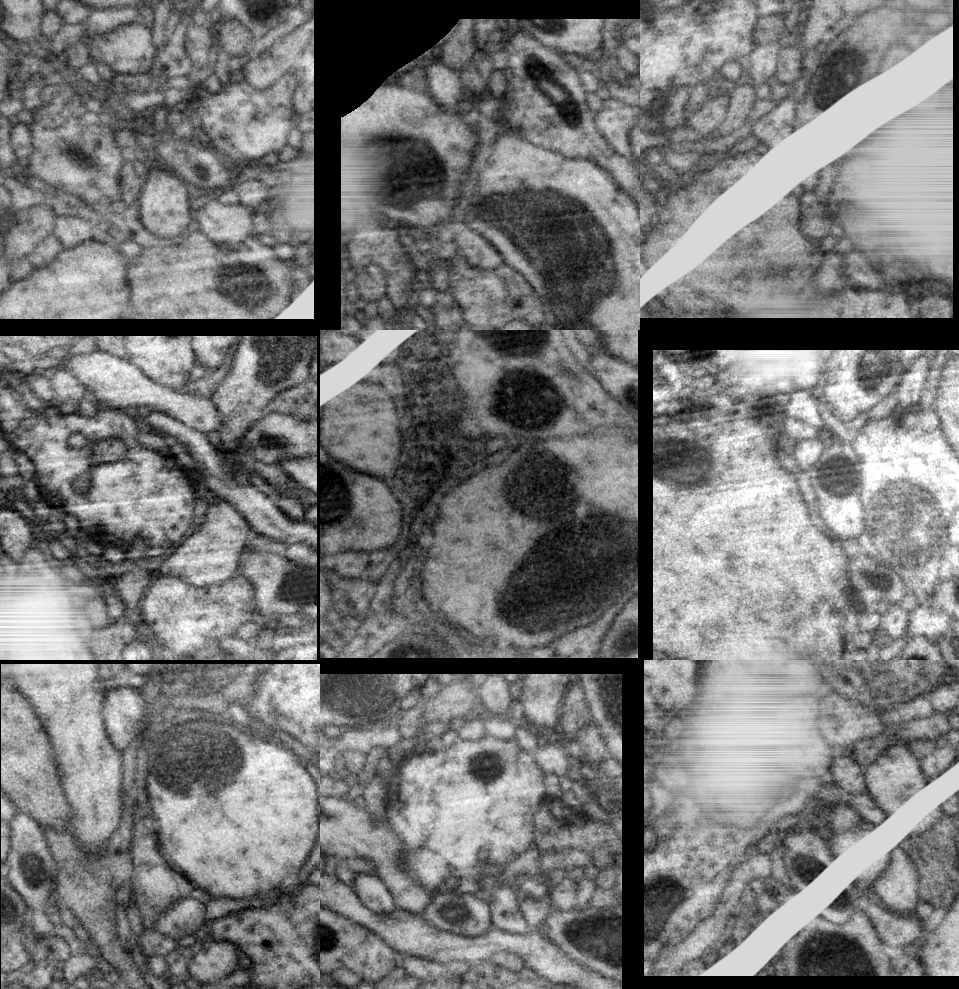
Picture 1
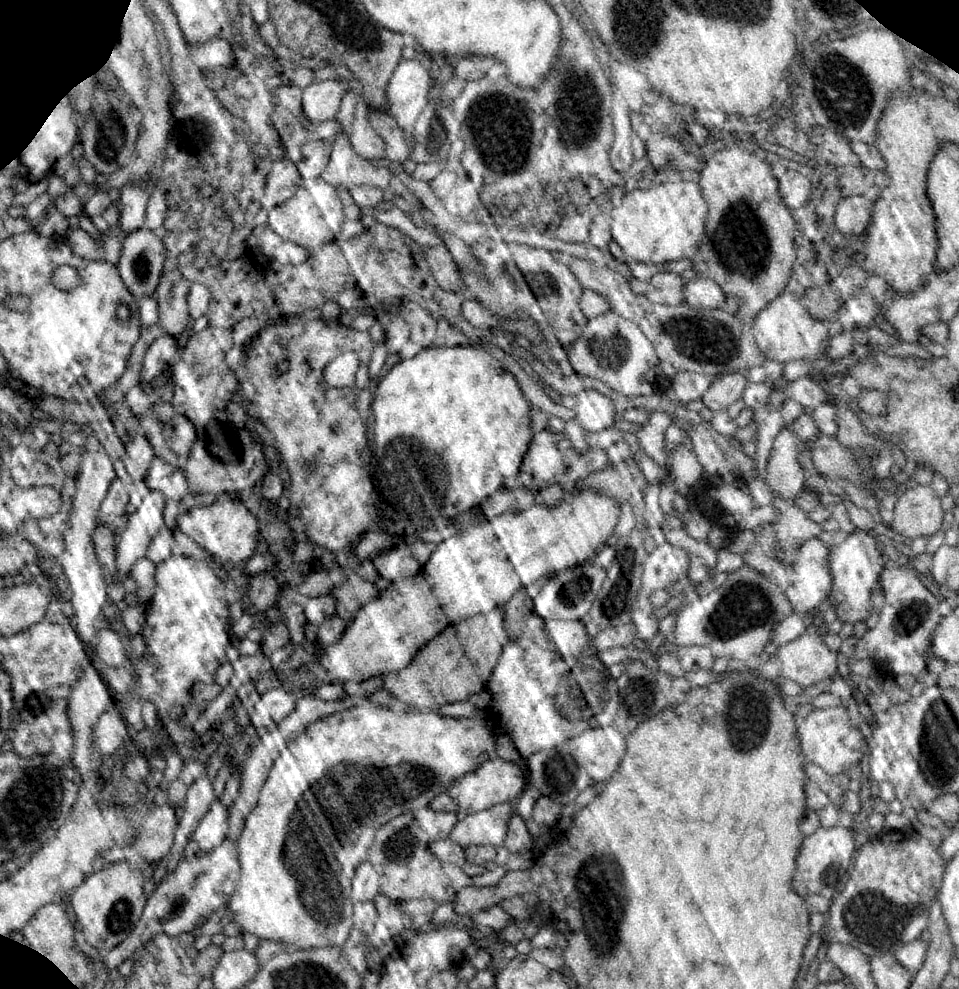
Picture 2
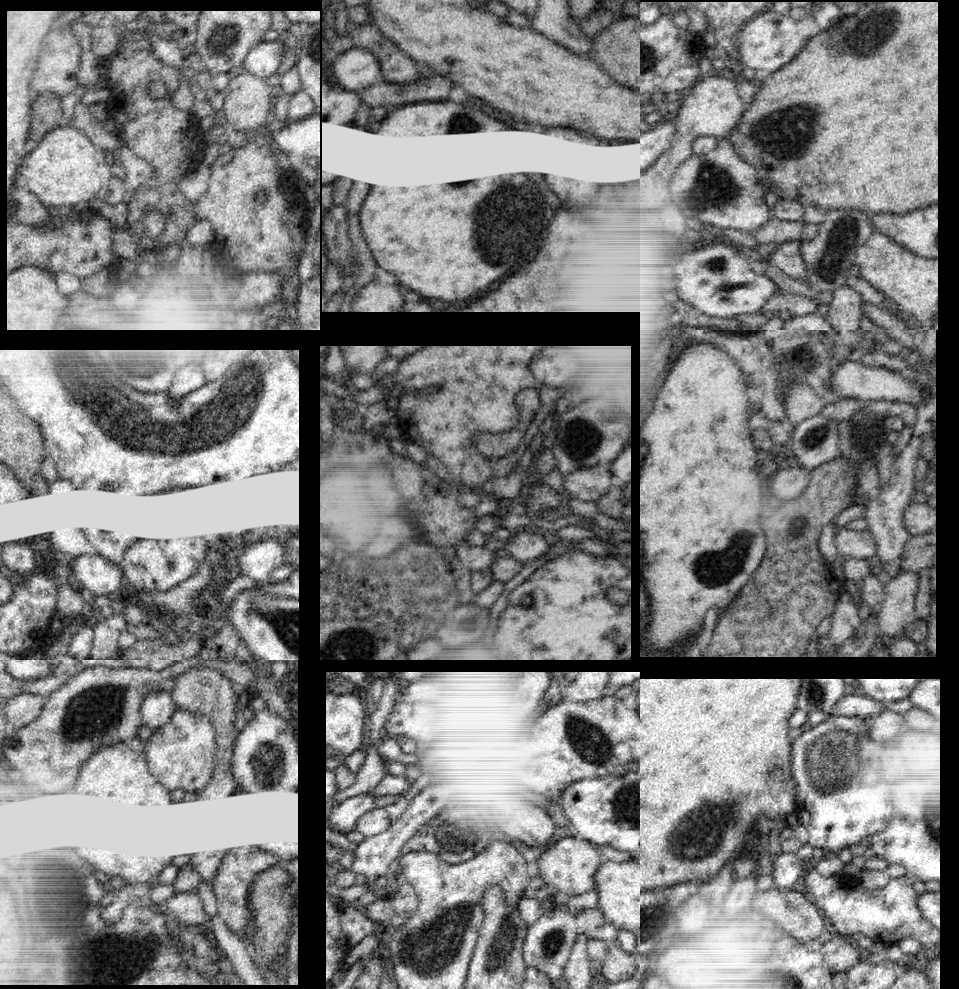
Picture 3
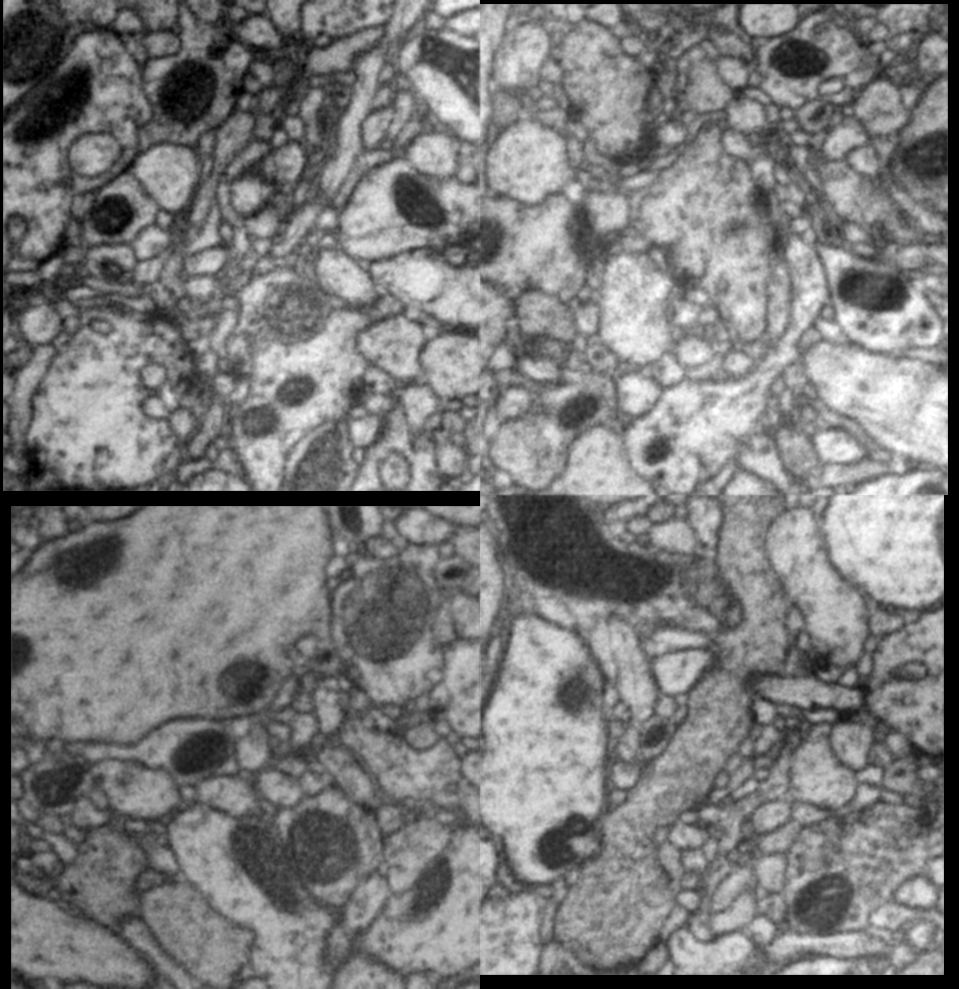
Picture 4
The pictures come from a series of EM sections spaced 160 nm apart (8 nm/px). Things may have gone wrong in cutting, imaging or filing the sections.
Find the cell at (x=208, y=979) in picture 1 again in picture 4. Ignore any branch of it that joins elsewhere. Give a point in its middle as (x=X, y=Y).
(x=835, y=446)

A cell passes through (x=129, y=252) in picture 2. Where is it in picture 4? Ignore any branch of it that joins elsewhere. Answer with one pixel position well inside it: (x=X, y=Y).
(x=919, y=893)

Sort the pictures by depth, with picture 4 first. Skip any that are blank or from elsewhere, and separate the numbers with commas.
4, 3, 2, 1

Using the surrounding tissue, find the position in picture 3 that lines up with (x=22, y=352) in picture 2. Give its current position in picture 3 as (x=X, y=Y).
(x=621, y=653)

